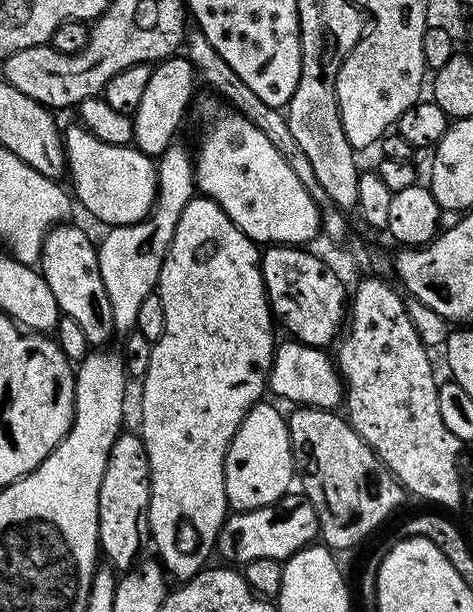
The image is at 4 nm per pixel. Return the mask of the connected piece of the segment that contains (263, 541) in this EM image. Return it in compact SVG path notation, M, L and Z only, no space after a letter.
M290 493L281 500L280 503L272 503L266 507L259 509L251 509L250 511L239 511L230 514L226 518L223 534L219 540L219 555L221 551L222 560L229 561L234 555L241 565L255 561L256 559L279 559L287 560L297 551L302 551L305 547L310 546L318 538L317 530L317 514L308 499L298 497L296 494Z

